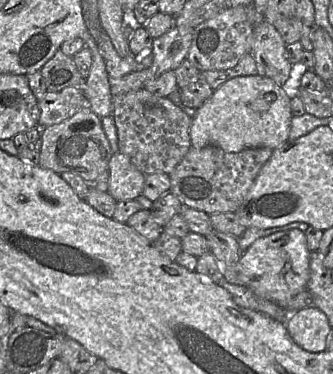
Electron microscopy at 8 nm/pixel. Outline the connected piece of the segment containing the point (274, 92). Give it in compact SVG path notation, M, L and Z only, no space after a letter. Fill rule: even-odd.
M257 74L234 77L217 88L211 97L196 109L190 127L191 147L215 146L231 153L261 147L274 150L288 141L292 119L291 98L288 89L284 89L266 76Z

